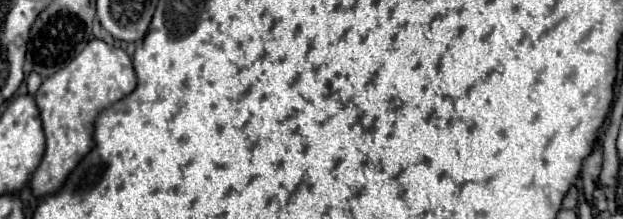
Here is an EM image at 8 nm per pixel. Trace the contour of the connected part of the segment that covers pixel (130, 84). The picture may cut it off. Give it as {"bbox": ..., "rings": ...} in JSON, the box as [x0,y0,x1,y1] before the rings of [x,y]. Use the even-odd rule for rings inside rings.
{"bbox":[31,39,137,195],"rings":[[[91,39],[67,67],[43,79],[35,93],[35,103],[43,121],[47,149],[41,165],[31,177],[31,189],[35,195],[51,195],[51,191],[59,189],[59,183],[67,179],[75,169],[75,163],[91,151],[91,127],[95,115],[99,115],[103,107],[127,97],[135,85],[137,77],[131,57],[121,47],[109,45],[103,39]]]}

